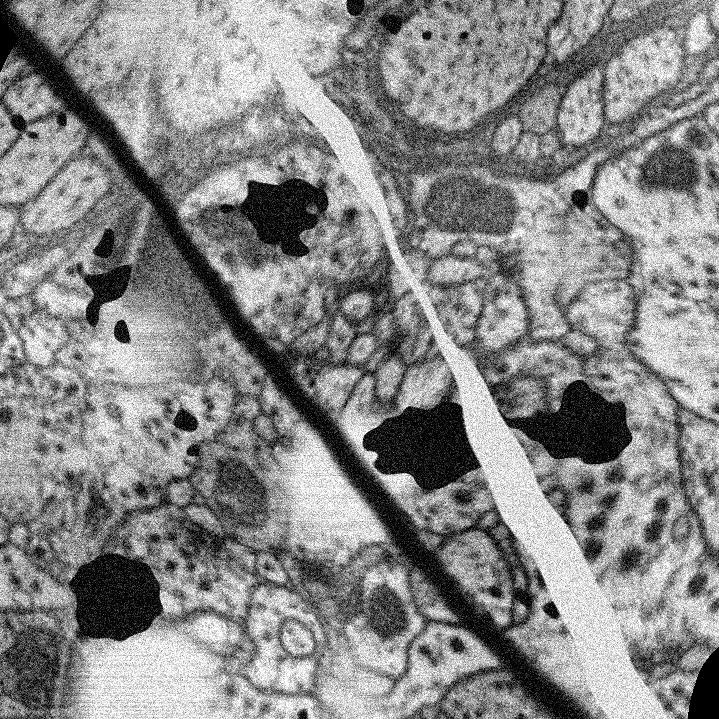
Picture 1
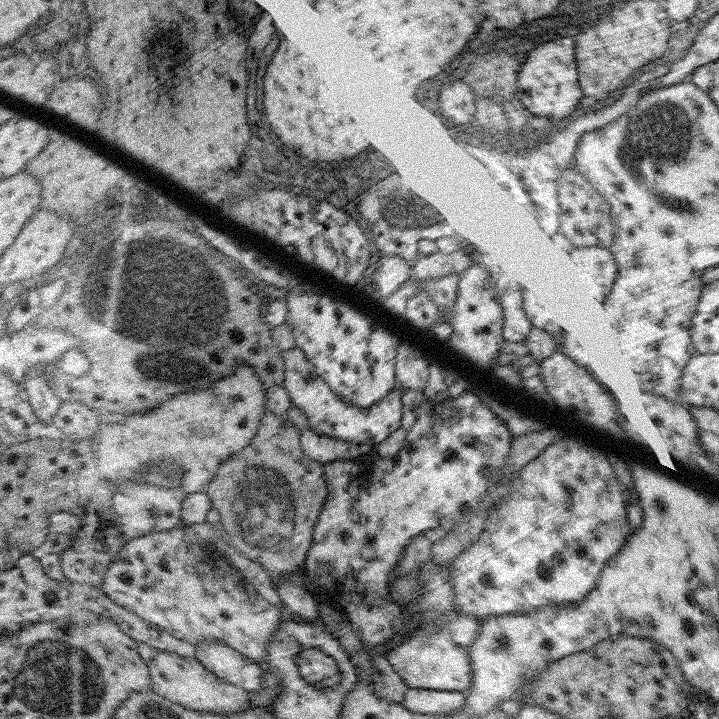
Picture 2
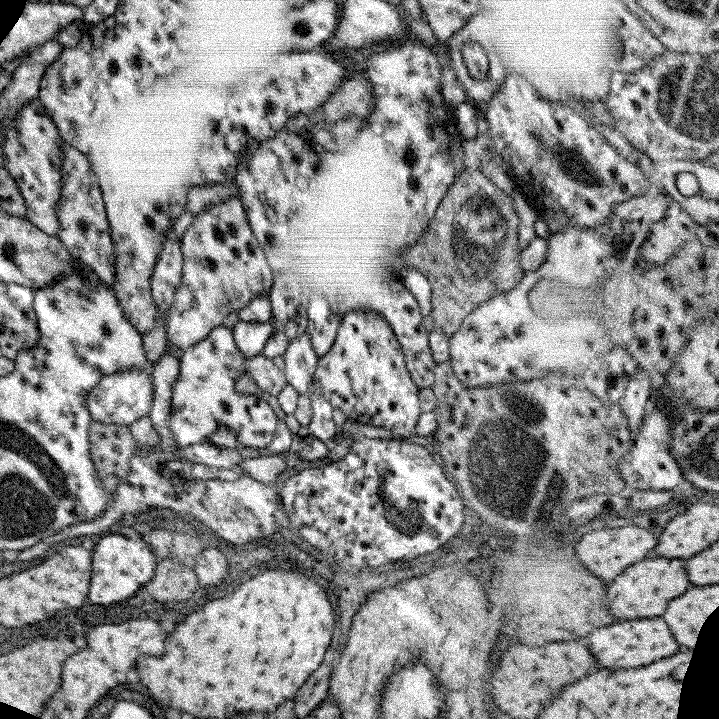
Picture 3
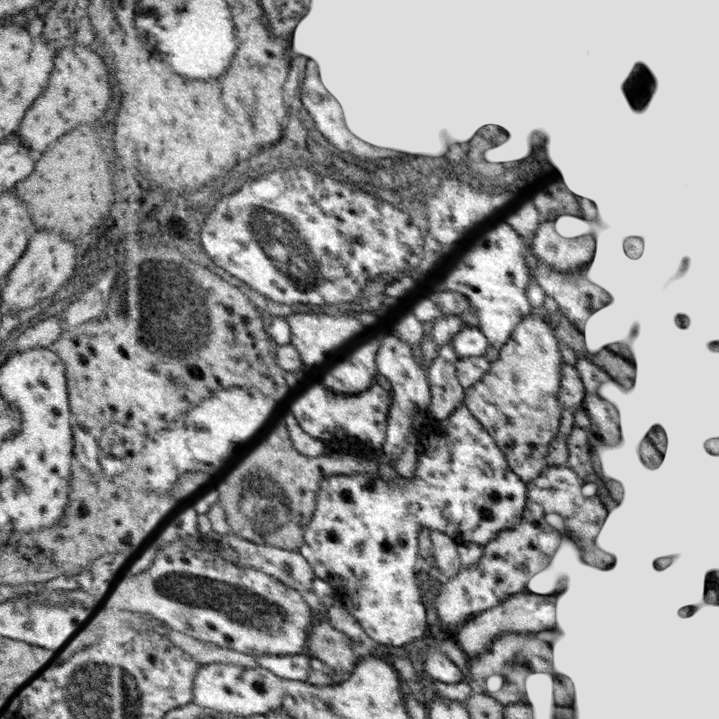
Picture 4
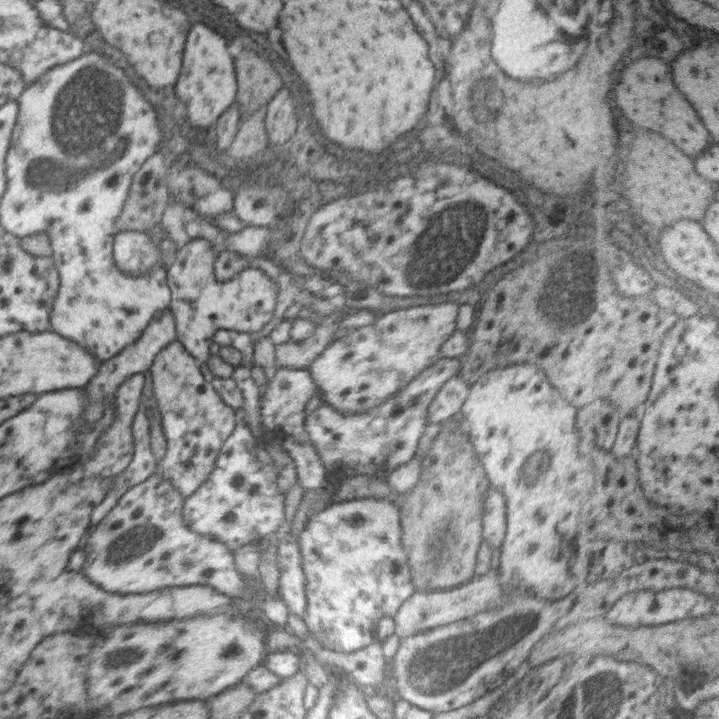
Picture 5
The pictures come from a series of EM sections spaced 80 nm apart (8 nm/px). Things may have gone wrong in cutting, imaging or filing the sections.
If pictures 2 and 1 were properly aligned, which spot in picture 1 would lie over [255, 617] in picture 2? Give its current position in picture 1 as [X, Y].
[242, 590]

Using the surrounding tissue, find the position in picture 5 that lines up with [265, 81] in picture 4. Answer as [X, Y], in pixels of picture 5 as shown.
[466, 68]

